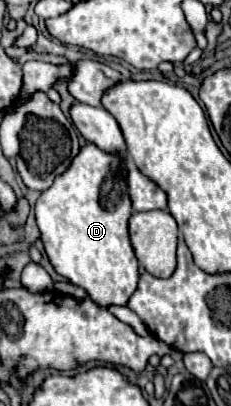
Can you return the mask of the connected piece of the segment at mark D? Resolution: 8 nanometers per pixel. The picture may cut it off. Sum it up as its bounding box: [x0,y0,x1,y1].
[35,143,139,309]

